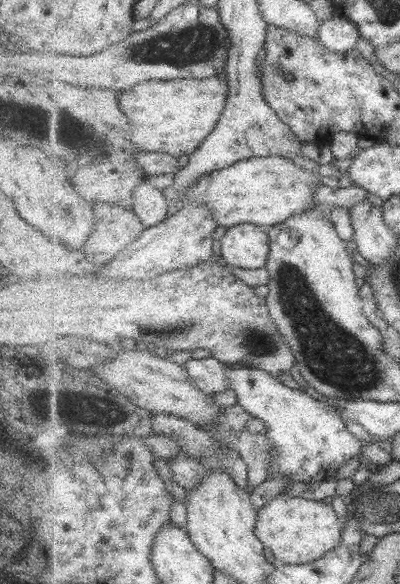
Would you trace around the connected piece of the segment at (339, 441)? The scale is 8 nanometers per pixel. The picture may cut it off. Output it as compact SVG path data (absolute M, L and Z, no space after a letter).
M227 363L227 366L229 388L235 392L237 402L265 424L265 433L275 446L277 453L270 474L273 478L281 476L297 483L333 482L337 480L339 468L349 460L370 460L371 451L363 449L362 440L347 430L341 413L327 405L323 398L312 391L289 388L269 372L241 366L241 363Z

